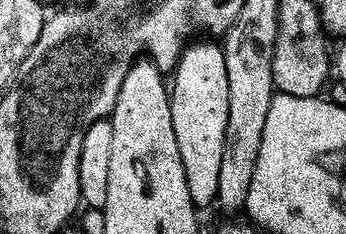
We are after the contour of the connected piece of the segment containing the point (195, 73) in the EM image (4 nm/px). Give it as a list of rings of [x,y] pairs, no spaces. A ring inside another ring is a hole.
[[[202,40],[185,46],[170,77],[174,139],[178,139],[178,155],[182,155],[182,167],[186,167],[186,187],[190,187],[190,199],[197,207],[213,204],[217,200],[229,94],[223,48],[217,42]]]

